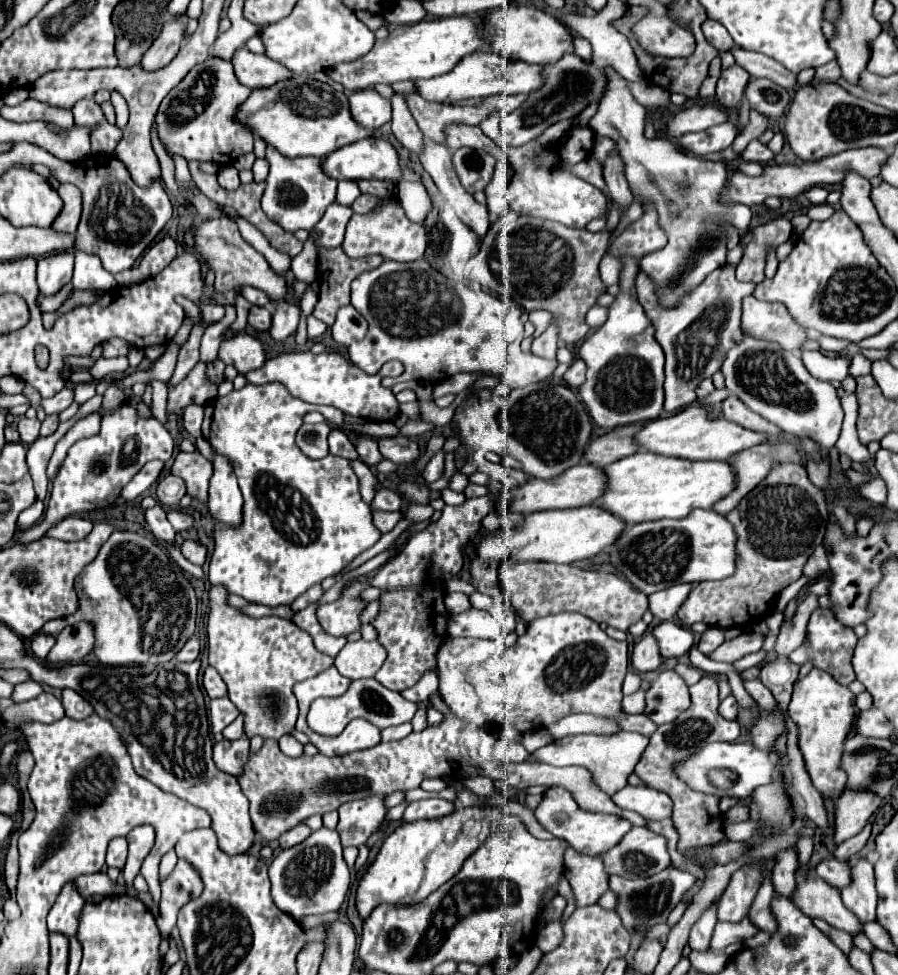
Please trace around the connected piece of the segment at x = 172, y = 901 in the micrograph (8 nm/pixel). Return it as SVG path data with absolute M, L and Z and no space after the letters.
M178 859L174 871L162 881L162 901L160 911L162 915L156 919L160 935L168 937L170 931L176 927L176 915L180 907L198 897L202 893L202 881L188 861Z

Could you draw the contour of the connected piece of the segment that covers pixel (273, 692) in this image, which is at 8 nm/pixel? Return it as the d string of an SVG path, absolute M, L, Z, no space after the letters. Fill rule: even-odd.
M212 585L208 591L210 601L210 615L208 615L208 663L214 667L224 683L228 685L228 699L238 707L238 711L244 715L244 735L252 739L254 735L260 735L262 739L280 739L282 735L290 733L298 719L298 703L292 693L294 683L314 677L322 673L324 669L332 667L334 659L320 653L314 647L312 637L294 625L290 619L282 617L248 617L238 607L228 605L228 591L224 585Z

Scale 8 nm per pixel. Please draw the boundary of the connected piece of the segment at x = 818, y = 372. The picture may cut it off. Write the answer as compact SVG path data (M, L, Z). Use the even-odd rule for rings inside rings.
M818 351L802 353L804 367L816 377L824 381L842 381L849 376L850 360L844 357L826 357Z

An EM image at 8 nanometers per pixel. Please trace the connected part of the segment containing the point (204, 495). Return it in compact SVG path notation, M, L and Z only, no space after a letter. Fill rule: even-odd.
M180 451L172 463L172 473L180 475L186 481L188 493L194 501L208 501L208 481L212 477L212 463L206 457L202 457L198 451Z

